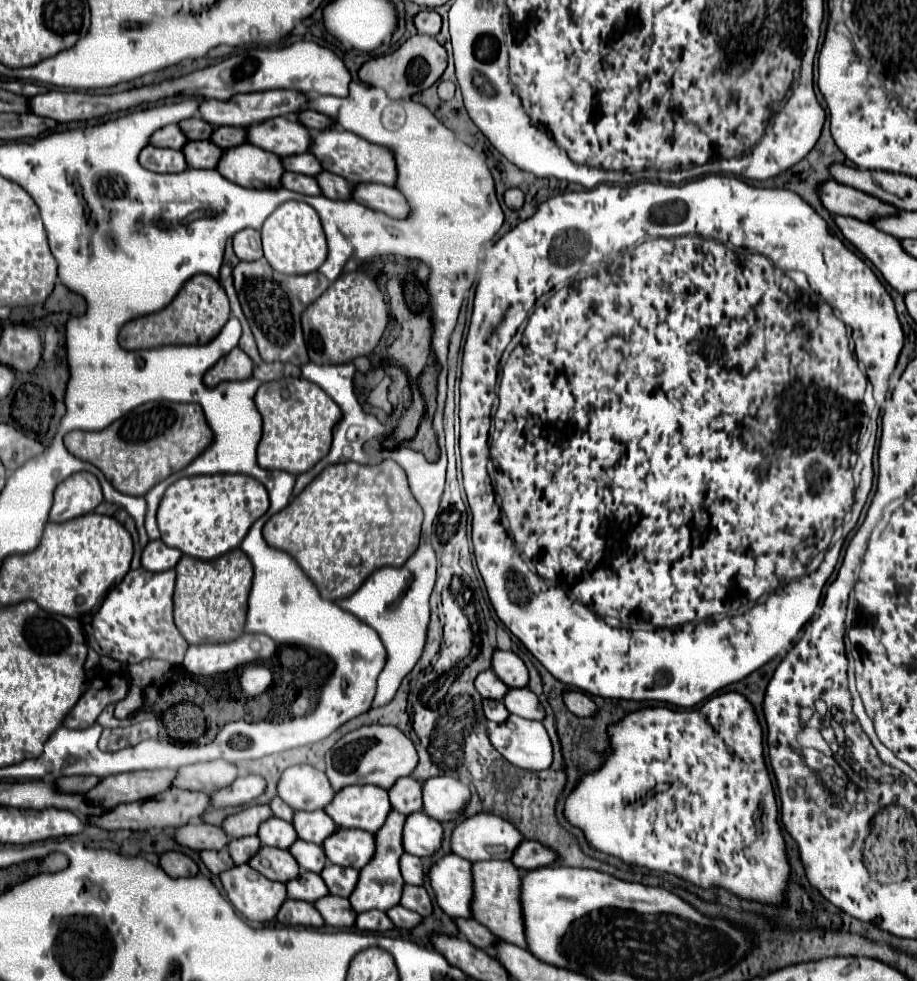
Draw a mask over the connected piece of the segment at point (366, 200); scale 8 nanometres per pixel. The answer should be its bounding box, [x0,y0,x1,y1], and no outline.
[353,184,411,220]

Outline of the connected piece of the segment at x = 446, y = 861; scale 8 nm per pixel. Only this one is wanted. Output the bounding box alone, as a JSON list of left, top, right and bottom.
[429,854,473,918]

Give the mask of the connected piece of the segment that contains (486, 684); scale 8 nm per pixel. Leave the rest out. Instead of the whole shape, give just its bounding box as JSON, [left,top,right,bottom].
[475,670,509,700]

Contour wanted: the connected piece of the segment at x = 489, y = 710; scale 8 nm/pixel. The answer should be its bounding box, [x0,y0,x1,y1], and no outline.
[483,700,509,724]

